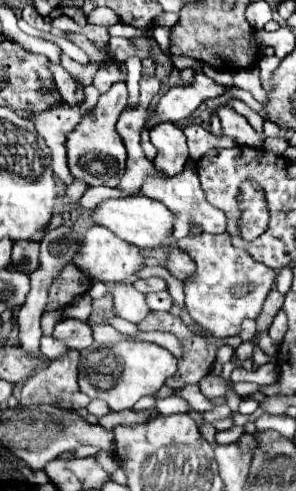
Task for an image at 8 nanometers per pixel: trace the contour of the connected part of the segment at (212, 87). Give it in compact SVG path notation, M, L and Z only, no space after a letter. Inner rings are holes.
M195 62L193 66L195 70L195 78L189 86L175 86L169 88L167 94L163 94L155 106L155 112L151 114L151 118L147 120L147 128L157 126L161 122L179 122L185 120L203 100L207 98L215 98L221 96L225 92L225 88L217 82L213 82L199 66L199 62Z

